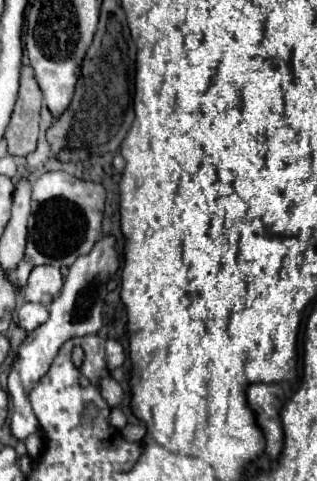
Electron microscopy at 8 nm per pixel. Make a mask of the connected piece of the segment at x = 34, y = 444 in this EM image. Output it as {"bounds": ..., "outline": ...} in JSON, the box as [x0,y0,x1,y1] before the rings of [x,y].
{"bounds":[25,433,43,459],"outline":[[[39,433],[31,435],[25,439],[25,445],[27,445],[27,453],[31,459],[39,457],[39,449],[41,449],[41,443],[43,443],[43,437],[39,437]]]}

